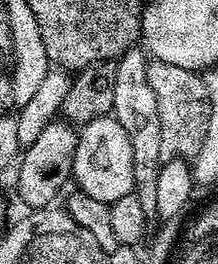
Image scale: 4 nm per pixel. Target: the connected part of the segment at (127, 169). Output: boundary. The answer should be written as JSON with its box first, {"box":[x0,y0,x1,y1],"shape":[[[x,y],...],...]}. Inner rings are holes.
{"box":[72,115,134,205],"shape":[[[113,115],[101,116],[81,125],[72,180],[77,191],[108,205],[134,192],[132,143]]]}

